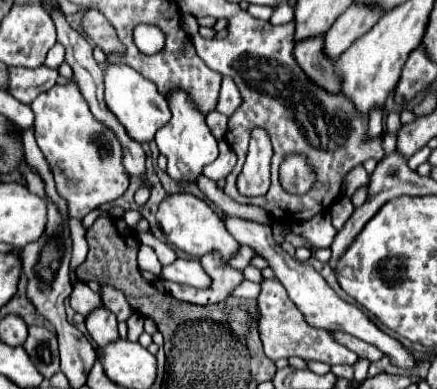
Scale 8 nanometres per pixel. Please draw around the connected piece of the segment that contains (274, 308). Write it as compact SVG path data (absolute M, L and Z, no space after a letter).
M263 278L261 280L257 308L259 308L257 330L259 330L259 336L263 342L263 350L273 362L277 362L279 358L291 358L291 356L299 356L305 362L309 362L309 360L325 362L329 366L355 362L357 356L353 352L349 352L345 346L337 344L329 336L327 330L309 328L309 324L305 324L305 320L301 320L301 312L297 312L297 306L289 300L289 296L285 296L285 288L281 288L281 282L277 278Z

